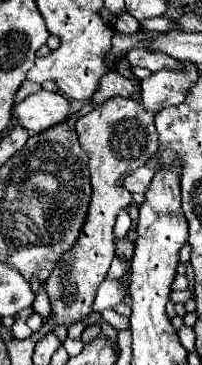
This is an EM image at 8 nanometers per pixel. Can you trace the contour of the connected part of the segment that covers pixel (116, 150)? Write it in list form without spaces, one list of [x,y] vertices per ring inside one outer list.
[[[115,97],[105,101],[101,107],[93,109],[85,117],[77,121],[77,135],[81,147],[89,155],[89,173],[91,177],[91,203],[87,209],[85,225],[79,233],[79,241],[63,253],[59,265],[47,277],[47,293],[51,301],[51,317],[43,321],[43,325],[33,333],[35,339],[41,339],[47,333],[53,333],[57,325],[71,327],[77,321],[83,321],[85,315],[93,311],[93,301],[97,295],[97,287],[105,279],[111,261],[115,257],[113,243],[113,225],[123,207],[127,207],[133,199],[131,193],[117,185],[117,179],[125,173],[133,173],[137,167],[145,165],[151,155],[157,151],[157,129],[155,129],[155,113],[149,113],[141,107],[139,101],[131,97]]]

